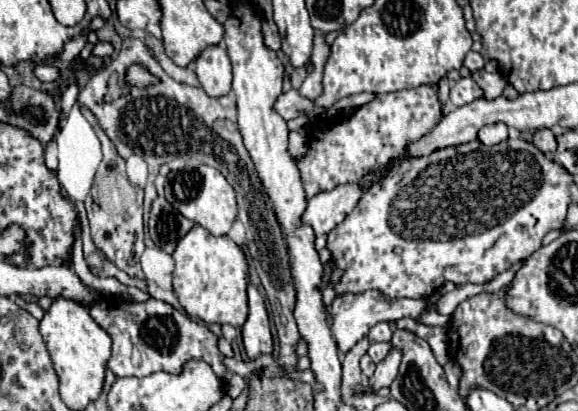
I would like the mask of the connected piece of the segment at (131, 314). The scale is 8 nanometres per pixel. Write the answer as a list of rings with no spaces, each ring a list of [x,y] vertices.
[[[106,297],[90,307],[92,319],[112,337],[112,357],[108,361],[108,369],[116,377],[146,377],[156,371],[180,373],[186,361],[202,359],[206,361],[216,377],[226,383],[228,369],[224,365],[224,355],[218,349],[218,335],[198,323],[190,315],[174,309],[172,305],[156,299],[148,299],[144,303],[136,301],[118,301]]]

